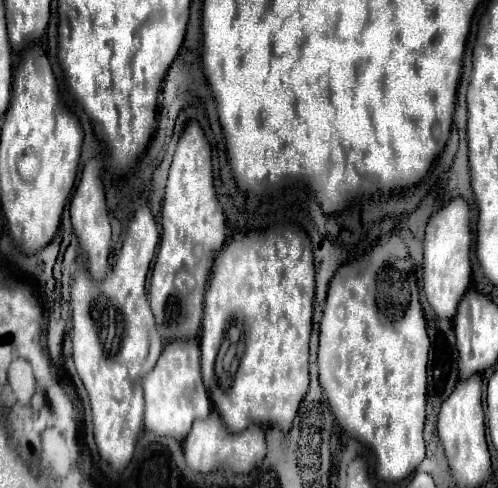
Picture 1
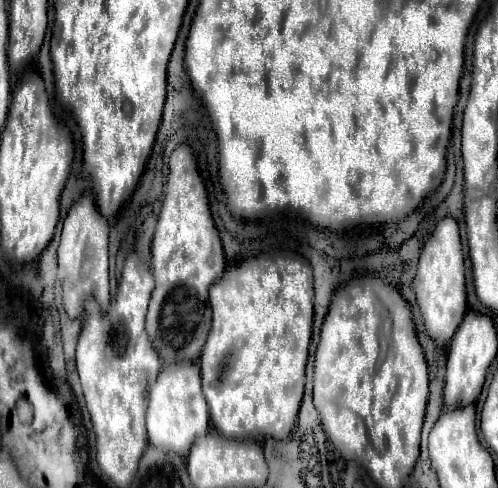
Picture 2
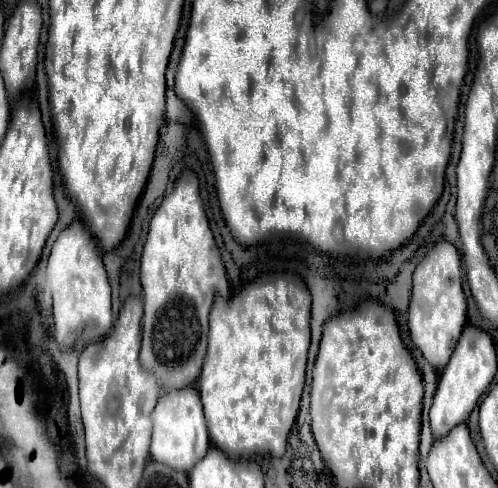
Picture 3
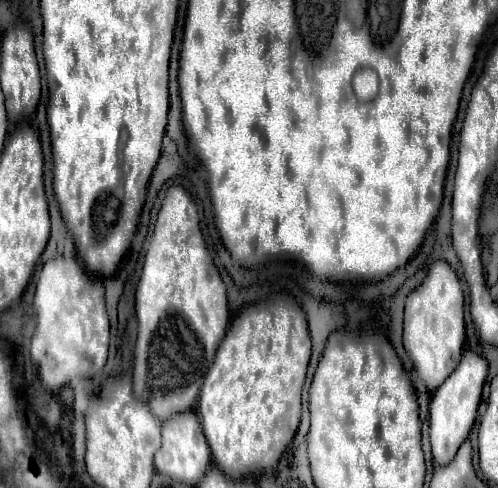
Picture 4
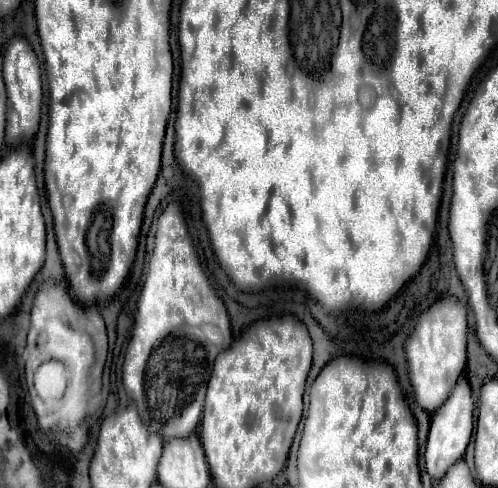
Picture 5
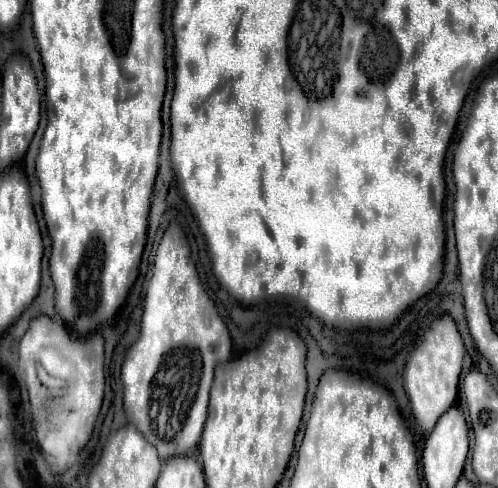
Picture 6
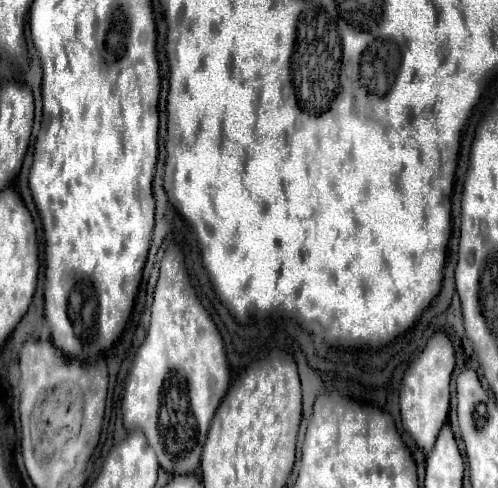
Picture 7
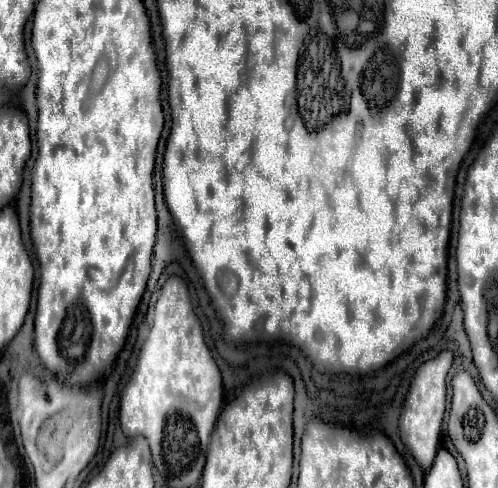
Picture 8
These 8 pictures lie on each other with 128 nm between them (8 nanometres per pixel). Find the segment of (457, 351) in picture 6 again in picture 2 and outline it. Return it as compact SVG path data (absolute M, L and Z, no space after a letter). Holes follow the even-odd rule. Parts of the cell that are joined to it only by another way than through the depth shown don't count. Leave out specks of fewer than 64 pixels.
M444 216L430 240L424 244L418 272L414 278L416 288L416 300L424 316L426 332L432 340L438 344L448 344L454 336L458 324L462 322L462 316L466 312L466 280L464 280L464 252L462 252L462 240L460 240L460 228L454 216Z

